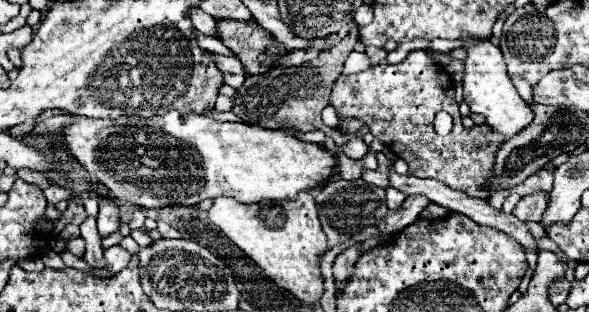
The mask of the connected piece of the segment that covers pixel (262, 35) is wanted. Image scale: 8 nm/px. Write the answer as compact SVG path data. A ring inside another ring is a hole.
M220 20L218 32L222 42L238 56L248 74L264 74L270 70L274 60L262 60L262 52L274 42L272 34L252 22Z

